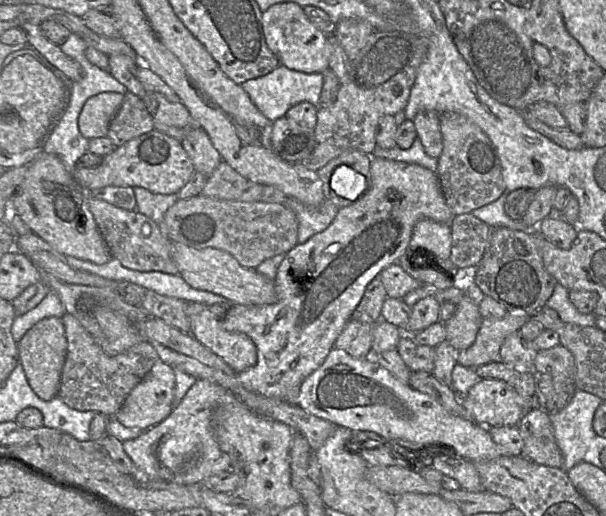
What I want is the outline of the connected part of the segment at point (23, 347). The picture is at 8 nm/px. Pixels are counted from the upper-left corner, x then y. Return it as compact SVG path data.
M48 317L36 323L17 342L17 351L19 363L35 394L44 401L57 397L67 353L67 339L62 318Z

